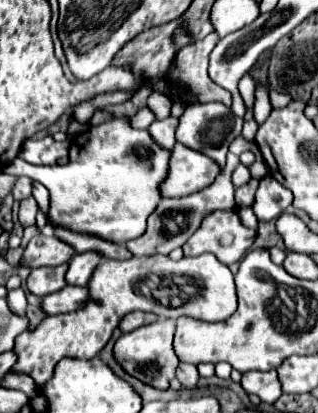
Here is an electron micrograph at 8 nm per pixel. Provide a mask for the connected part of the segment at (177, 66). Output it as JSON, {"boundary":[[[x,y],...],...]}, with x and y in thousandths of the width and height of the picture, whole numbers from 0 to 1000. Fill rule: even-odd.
{"boundary":[[[664,80],[651,94],[569,119],[544,143],[531,186],[575,201],[601,249],[689,245],[689,249],[726,254],[726,230],[714,230],[714,220],[701,220],[695,211],[676,211],[676,201],[664,201],[664,186],[651,182],[657,128],[670,123],[682,94],[689,94],[682,80]]]}

